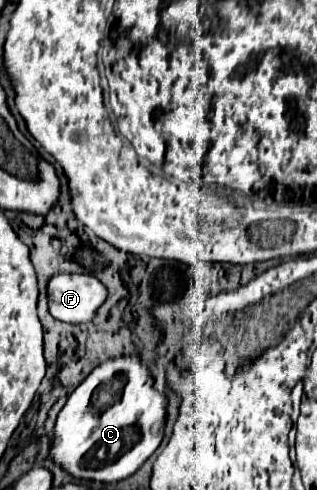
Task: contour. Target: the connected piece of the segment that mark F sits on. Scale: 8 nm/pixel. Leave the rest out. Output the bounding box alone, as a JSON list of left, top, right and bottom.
[48,274,108,324]

